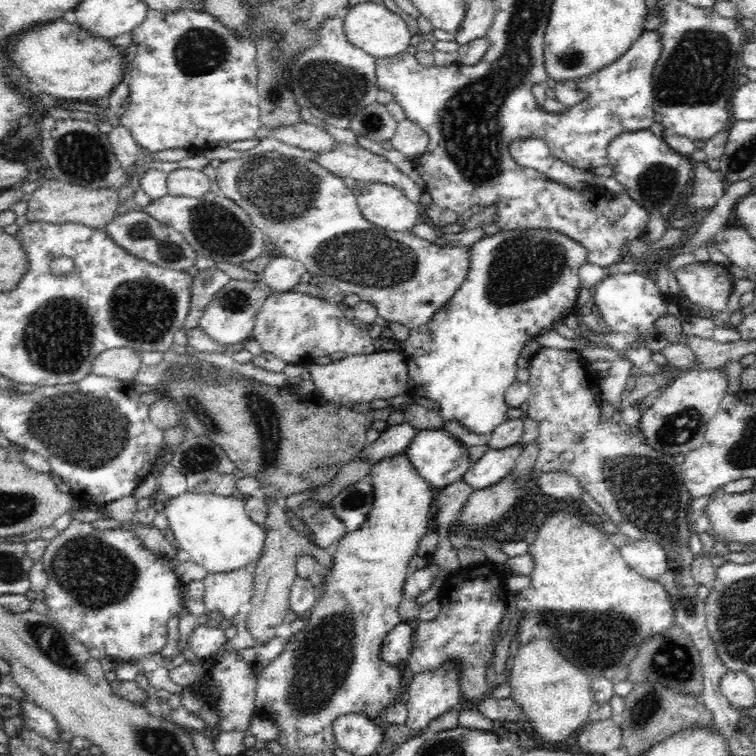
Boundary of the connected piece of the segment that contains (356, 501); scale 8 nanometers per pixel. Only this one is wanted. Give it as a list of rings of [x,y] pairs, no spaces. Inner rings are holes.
[[[358,481],[352,486],[344,487],[330,503],[334,515],[344,523],[346,532],[358,530],[368,518],[374,502],[371,483]]]

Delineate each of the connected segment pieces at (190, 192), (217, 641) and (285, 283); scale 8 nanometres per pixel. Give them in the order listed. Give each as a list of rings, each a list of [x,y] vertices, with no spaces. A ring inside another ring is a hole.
[[[178,168],[167,174],[168,195],[198,197],[209,190],[211,176],[196,169]]]
[[[196,624],[188,638],[189,648],[200,662],[210,660],[230,639],[230,635],[220,628]]]
[[[273,256],[260,276],[261,281],[274,293],[284,293],[296,286],[306,272],[300,261],[286,256]]]

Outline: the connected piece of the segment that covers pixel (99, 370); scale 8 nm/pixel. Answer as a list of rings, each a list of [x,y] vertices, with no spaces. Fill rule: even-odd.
[[[130,348],[106,350],[94,358],[91,372],[96,376],[108,377],[132,384],[143,365],[140,354]]]

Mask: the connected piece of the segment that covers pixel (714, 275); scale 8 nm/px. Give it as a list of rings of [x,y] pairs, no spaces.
[[[711,261],[692,263],[677,269],[675,275],[680,285],[678,297],[686,297],[691,304],[691,310],[684,311],[687,316],[705,318],[697,312],[701,308],[708,311],[726,310],[728,296],[736,283],[728,266]]]

